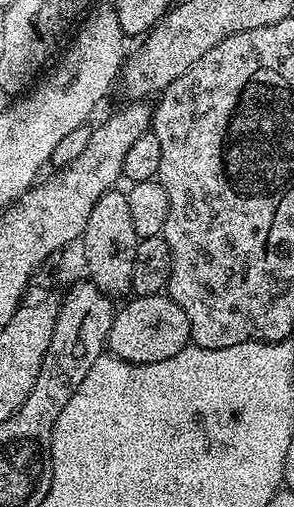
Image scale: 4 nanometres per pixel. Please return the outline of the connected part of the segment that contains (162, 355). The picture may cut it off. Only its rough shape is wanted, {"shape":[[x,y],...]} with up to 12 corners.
{"shape":[[169,294],[121,304],[106,338],[128,363],[168,361],[190,343]]}

